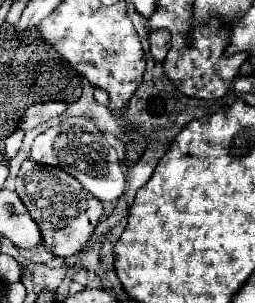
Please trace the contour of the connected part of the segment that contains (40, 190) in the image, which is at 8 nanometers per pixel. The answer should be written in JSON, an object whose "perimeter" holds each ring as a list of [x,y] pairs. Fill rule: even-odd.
{"perimeter":[[[30,158],[24,160],[18,172],[16,192],[40,228],[44,248],[60,258],[78,254],[84,248],[84,244],[90,240],[96,224],[104,214],[102,202],[90,192],[86,192],[86,188],[74,176],[66,174],[60,168],[40,166]]]}

